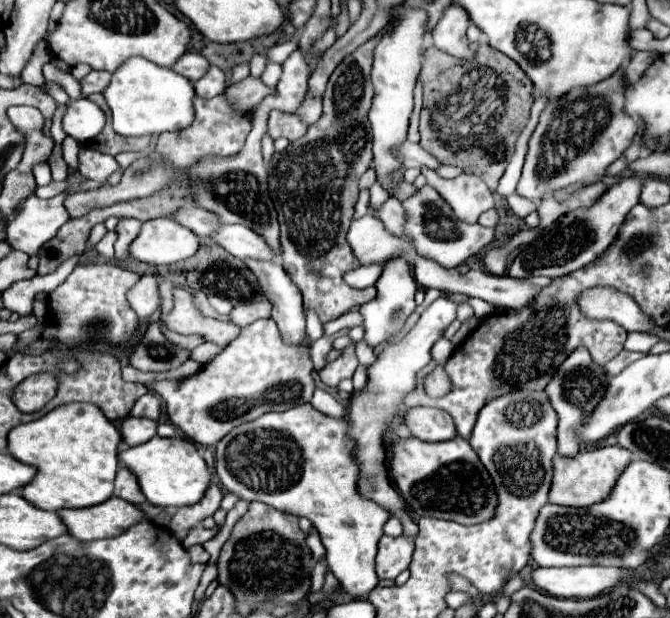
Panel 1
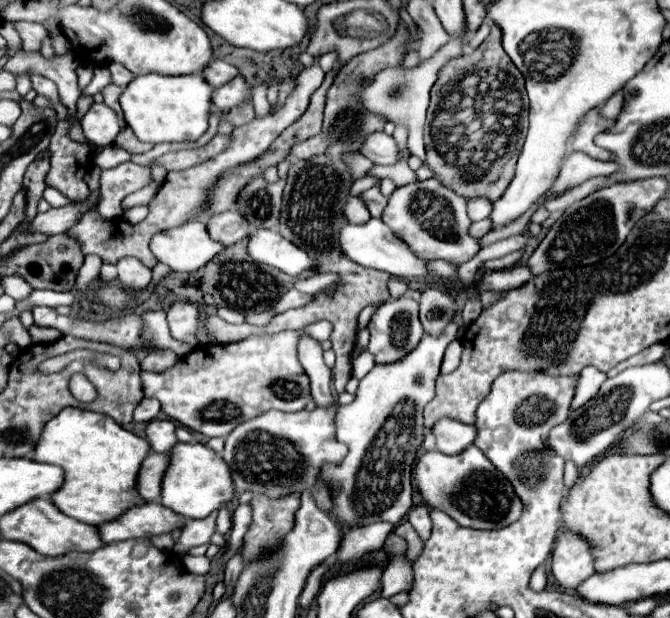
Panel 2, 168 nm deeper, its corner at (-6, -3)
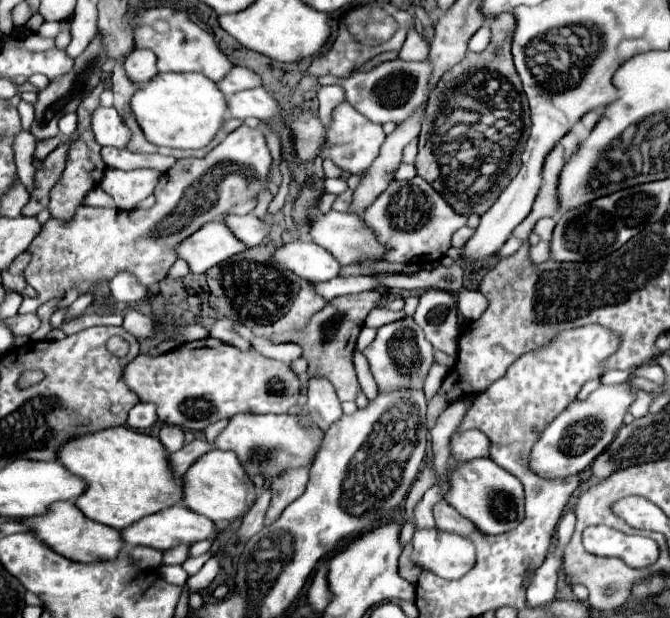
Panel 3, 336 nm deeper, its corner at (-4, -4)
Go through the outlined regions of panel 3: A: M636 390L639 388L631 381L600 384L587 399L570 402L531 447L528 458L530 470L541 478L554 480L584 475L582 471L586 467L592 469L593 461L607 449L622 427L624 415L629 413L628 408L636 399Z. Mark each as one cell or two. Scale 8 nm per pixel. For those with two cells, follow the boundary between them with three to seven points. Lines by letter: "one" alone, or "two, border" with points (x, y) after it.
A: one

